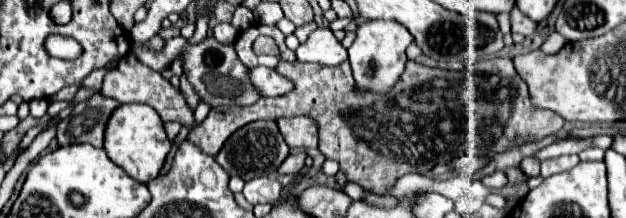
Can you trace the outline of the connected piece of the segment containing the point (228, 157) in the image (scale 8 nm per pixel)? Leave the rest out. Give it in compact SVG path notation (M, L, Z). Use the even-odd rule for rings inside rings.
M254 121L240 127L234 135L230 135L216 155L216 161L228 175L240 175L242 179L252 179L260 175L274 175L276 167L286 159L288 145L276 125L276 121Z

